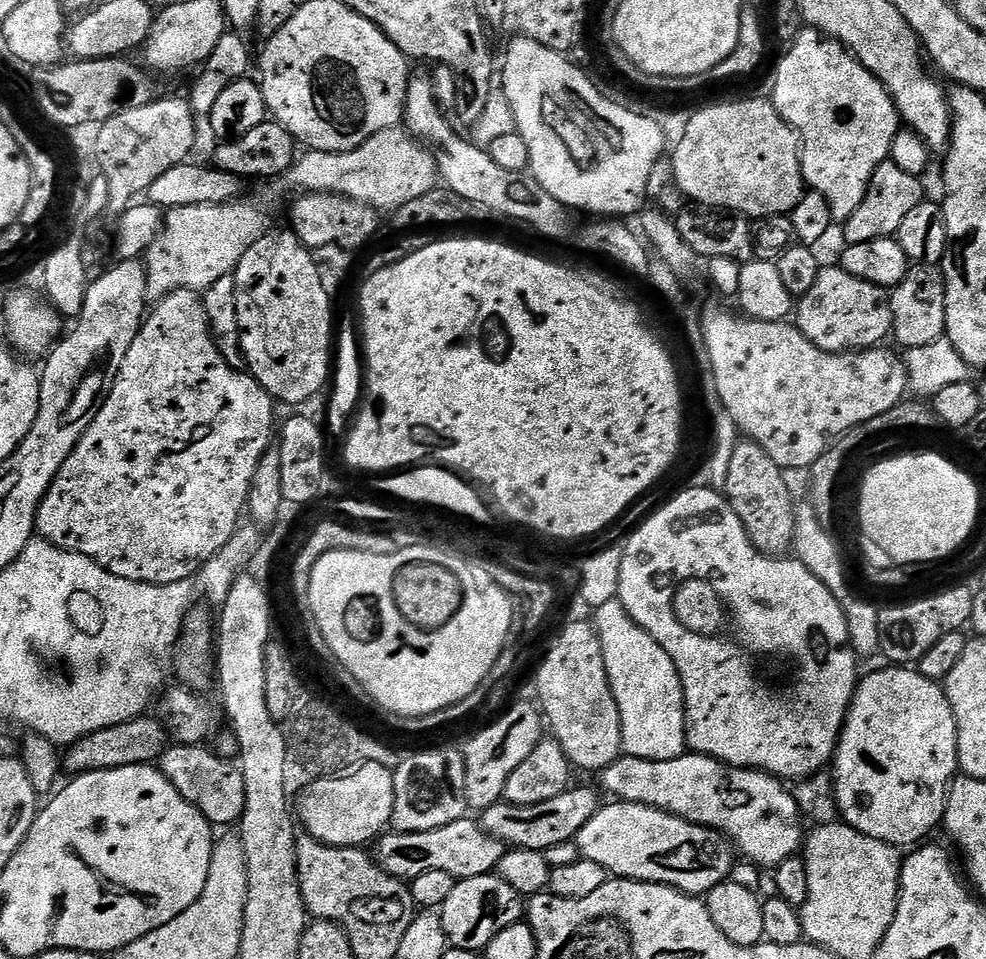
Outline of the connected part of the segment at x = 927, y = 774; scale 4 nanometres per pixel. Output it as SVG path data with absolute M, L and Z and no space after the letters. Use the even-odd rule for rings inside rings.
M884 666L877 672L872 672L868 677L857 683L856 691L852 693L852 704L844 719L844 729L840 732L840 741L836 743L836 755L832 757L830 775L832 785L836 788L836 805L840 811L839 819L858 830L863 836L881 840L892 845L897 850L908 850L921 842L927 841L928 836L935 828L941 827L944 819L944 809L948 802L949 787L958 772L958 730L954 710L948 701L948 693L937 681L922 678L919 670L908 666Z

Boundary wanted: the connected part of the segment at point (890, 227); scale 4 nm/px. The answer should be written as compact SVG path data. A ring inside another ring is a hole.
M890 158L884 160L874 170L868 183L866 198L862 198L858 210L854 210L854 214L850 214L850 218L843 221L843 243L850 245L895 237L902 226L902 221L910 214L910 210L914 210L914 206L925 203L926 196L920 183L922 183L921 177L906 174L906 170L901 170Z

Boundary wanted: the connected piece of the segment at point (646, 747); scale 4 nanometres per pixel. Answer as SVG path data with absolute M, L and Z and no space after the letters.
M618 598L595 609L594 616L606 674L614 702L618 702L623 755L643 760L673 760L685 755L684 687L670 654L630 618Z

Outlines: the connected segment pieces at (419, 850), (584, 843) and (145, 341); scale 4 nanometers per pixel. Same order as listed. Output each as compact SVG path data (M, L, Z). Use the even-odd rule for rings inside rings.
M471 818L450 822L450 826L425 832L392 830L381 835L376 845L375 863L379 864L386 874L405 882L418 878L418 874L426 874L426 870L446 870L446 874L450 874L457 881L490 876L499 869L506 851L501 840L490 838L490 834L486 834L479 823Z
M605 803L600 807L594 818L582 826L574 841L581 857L598 862L605 873L626 880L644 880L647 884L667 884L670 888L678 888L697 898L703 897L714 886L725 883L731 877L728 875L732 872L733 849L726 843L725 837L714 829L692 824L689 820L645 804L608 803L612 804Z
M179 288L169 296L159 297L155 304L156 309L147 313L130 350L126 350L126 358L122 358L122 366L108 389L108 396L98 410L94 422L90 422L86 434L78 442L70 458L66 458L62 470L58 470L50 490L42 498L36 515L36 532L39 539L49 540L54 546L67 552L82 554L118 578L143 584L173 584L191 580L203 564L210 562L210 558L214 558L218 550L222 550L222 546L230 542L230 538L240 527L248 507L248 491L254 478L254 470L258 470L262 454L273 447L277 424L276 412L272 409L272 395L247 371L232 368L230 362L222 358L218 346L212 340L210 322L201 293L194 292L191 288Z

